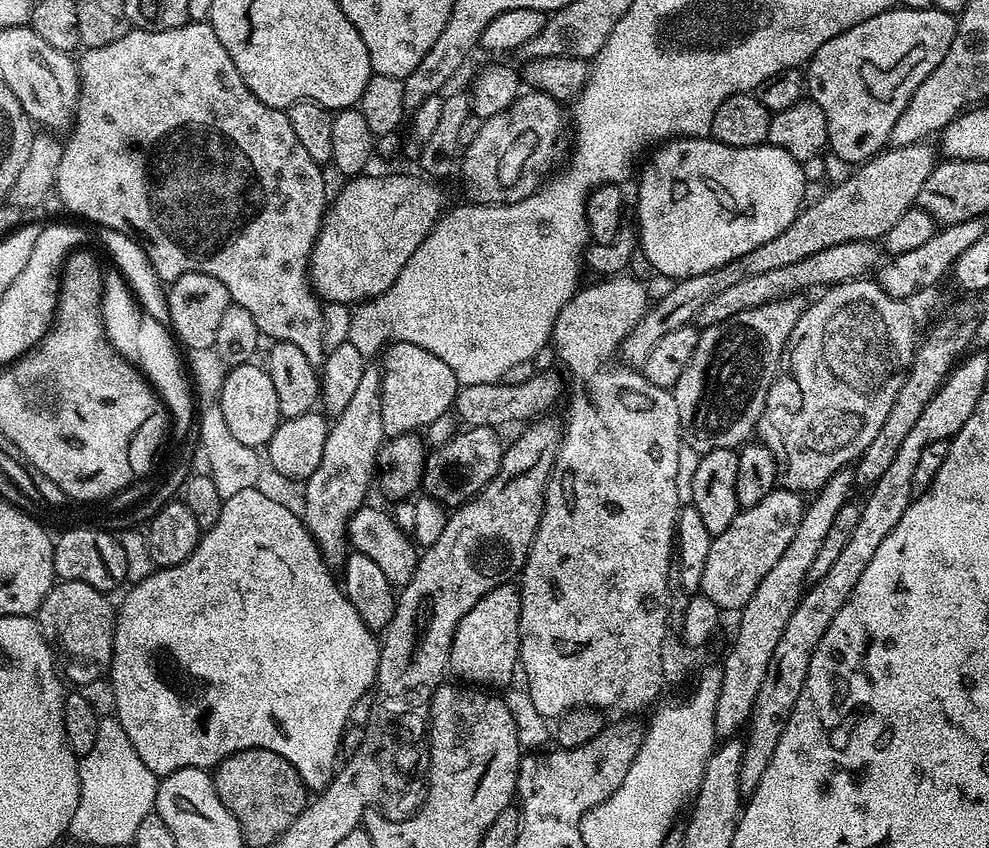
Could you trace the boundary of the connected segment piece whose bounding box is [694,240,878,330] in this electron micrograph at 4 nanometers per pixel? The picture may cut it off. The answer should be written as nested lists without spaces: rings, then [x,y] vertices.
[[[855,240],[838,246],[830,246],[826,250],[818,250],[818,254],[810,254],[810,258],[802,258],[802,262],[793,262],[791,266],[782,266],[779,270],[766,270],[766,274],[754,274],[754,278],[745,278],[722,290],[722,294],[714,294],[702,310],[698,310],[694,321],[697,329],[703,330],[726,322],[726,318],[734,318],[734,314],[742,314],[742,310],[757,308],[769,304],[771,300],[782,300],[793,297],[796,292],[806,288],[819,289],[821,286],[844,284],[847,280],[859,280],[867,277],[877,267],[876,252],[866,240]]]

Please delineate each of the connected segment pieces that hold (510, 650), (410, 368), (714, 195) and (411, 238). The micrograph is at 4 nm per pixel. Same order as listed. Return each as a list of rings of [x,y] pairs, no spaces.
[[[511,582],[492,589],[460,620],[451,643],[451,671],[466,679],[463,681],[478,686],[491,688],[506,685],[519,667],[520,624],[519,587]]]
[[[410,342],[387,345],[383,349],[383,356],[380,409],[385,437],[419,433],[419,428],[424,428],[453,411],[456,394],[462,385],[454,378],[454,370],[450,370],[442,358],[437,358],[435,354],[430,354],[430,350],[422,350],[422,346],[414,346]]]
[[[673,138],[661,143],[652,154],[648,165],[640,172],[640,185],[636,188],[636,220],[640,223],[640,226],[638,225],[638,244],[642,249],[642,254],[644,250],[645,258],[652,263],[651,271],[662,276],[672,277],[674,281],[687,280],[689,276],[706,274],[710,270],[721,268],[723,264],[729,264],[731,260],[742,254],[750,254],[750,250],[762,246],[762,242],[770,242],[770,238],[782,234],[782,230],[786,230],[786,226],[790,226],[794,222],[794,218],[801,212],[802,205],[805,203],[806,181],[801,161],[786,154],[786,150],[774,148],[767,142],[758,148],[735,148],[711,138]]]
[[[361,174],[355,178],[349,179],[344,185],[342,194],[338,194],[327,205],[324,214],[324,223],[320,226],[320,232],[316,235],[316,244],[312,247],[312,256],[310,259],[310,284],[314,292],[321,301],[333,300],[336,304],[348,304],[347,306],[355,306],[365,300],[375,300],[376,297],[382,295],[387,288],[394,282],[394,278],[398,278],[398,274],[402,274],[402,266],[406,266],[406,262],[410,262],[410,254],[414,254],[414,250],[418,250],[418,246],[422,246],[422,242],[432,233],[433,226],[442,215],[442,207],[440,208],[440,192],[435,188],[433,181],[428,178],[416,176],[368,176],[369,174]]]

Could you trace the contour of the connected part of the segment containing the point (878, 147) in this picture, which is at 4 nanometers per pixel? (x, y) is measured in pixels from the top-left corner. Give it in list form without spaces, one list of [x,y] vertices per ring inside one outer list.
[[[895,6],[818,46],[806,65],[806,92],[811,100],[822,106],[822,114],[826,114],[830,152],[851,166],[859,166],[885,151],[898,114],[906,110],[914,90],[926,82],[930,70],[946,58],[946,50],[950,50],[950,42],[954,42],[956,22],[953,13],[935,6],[926,10]]]

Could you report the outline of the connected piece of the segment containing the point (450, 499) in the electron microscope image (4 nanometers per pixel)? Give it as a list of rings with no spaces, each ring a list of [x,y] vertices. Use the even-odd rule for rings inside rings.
[[[483,424],[477,428],[468,426],[465,432],[457,434],[453,440],[448,440],[436,456],[429,455],[424,466],[423,491],[428,491],[440,504],[445,504],[448,510],[455,510],[461,504],[477,496],[482,489],[498,474],[498,466],[504,457],[505,441],[500,441],[501,433],[497,429]]]

